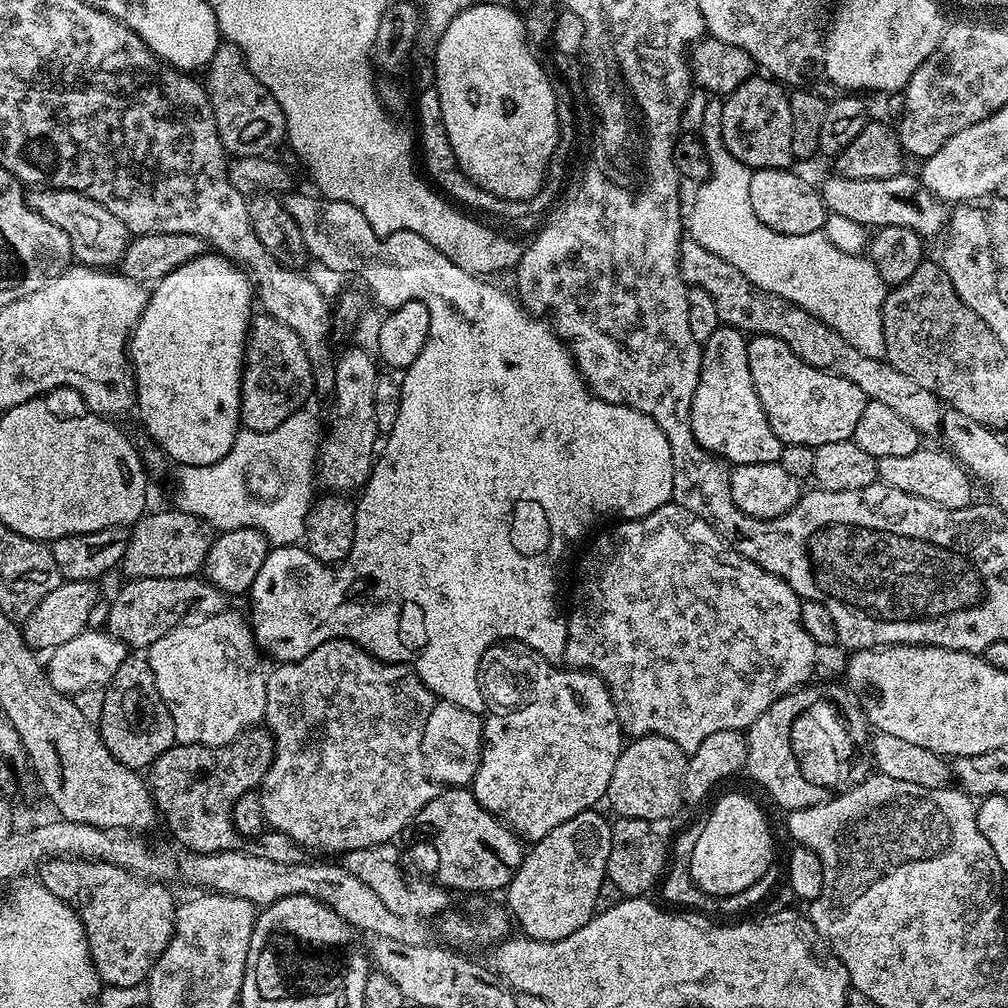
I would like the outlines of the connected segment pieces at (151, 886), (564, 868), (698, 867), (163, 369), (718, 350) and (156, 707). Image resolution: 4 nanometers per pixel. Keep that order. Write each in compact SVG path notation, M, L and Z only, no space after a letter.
M75 856L45 859L44 863L39 865L38 879L42 886L46 886L46 890L50 890L50 894L62 898L62 902L66 902L78 914L88 939L88 949L96 972L105 985L128 987L147 981L154 962L158 962L162 950L166 950L174 930L178 900L177 897L172 897L170 889L164 888L168 886L141 878L136 873L113 864L97 860L77 860Z
M589 810L582 814L574 814L574 818L570 818L570 822L562 822L562 826L554 826L554 830L550 830L550 834L543 836L541 840L535 841L527 849L522 866L512 875L512 881L508 883L506 895L506 907L510 913L511 919L520 923L520 928L525 937L529 940L561 940L570 934L574 934L574 930L578 930L582 926L586 926L586 922L592 919L594 913L597 911L596 899L598 898L598 890L602 886L602 882L606 879L608 871L608 859L610 858L610 834L612 833L612 826L609 817L604 817L600 810Z
M736 792L724 796L716 804L716 809L708 816L708 823L704 822L698 834L698 842L694 842L692 865L688 873L693 882L701 888L707 896L729 896L738 894L738 890L746 890L746 886L754 886L766 870L773 867L772 861L772 832L767 828L764 812L752 800L740 800Z
M205 251L204 255L178 266L166 278L156 281L148 297L148 304L140 321L132 330L130 341L130 363L136 378L136 399L140 420L146 431L152 435L151 443L164 453L169 461L179 464L212 464L221 460L229 452L236 441L237 432L241 431L240 422L240 379L244 373L244 346L248 342L248 330L254 315L254 285L249 282L243 268L236 267L232 261L215 251Z
M722 326L710 334L710 338L700 353L700 377L694 390L694 398L690 406L690 426L694 430L694 440L703 448L710 450L729 465L738 464L775 464L779 461L784 445L778 434L770 426L766 414L762 410L762 402L758 398L758 390L754 390L754 378L750 378L750 358L748 357L749 337L737 328Z
M128 655L122 666L118 666L118 674L114 674L103 692L104 701L100 704L100 720L98 719L100 737L106 750L110 750L110 754L118 758L118 762L128 768L144 770L176 743L174 718L162 694L158 694L154 674L143 655Z

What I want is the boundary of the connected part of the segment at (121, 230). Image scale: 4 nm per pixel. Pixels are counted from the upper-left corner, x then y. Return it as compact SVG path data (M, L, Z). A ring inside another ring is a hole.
M37 187L29 191L27 197L28 205L35 212L42 214L46 222L58 226L58 230L70 238L72 255L81 265L108 270L123 261L130 233L122 222L118 222L118 218L114 218L114 214L110 214L110 210L106 210L106 206L69 188Z

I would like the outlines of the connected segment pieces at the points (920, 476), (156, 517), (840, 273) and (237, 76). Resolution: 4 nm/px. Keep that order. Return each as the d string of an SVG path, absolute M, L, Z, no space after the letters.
M922 446L914 454L903 458L882 458L876 461L876 474L881 484L889 484L894 490L902 490L911 496L926 498L943 508L966 508L973 503L973 477L967 468L947 451Z
M179 510L151 512L131 525L126 554L119 562L119 571L124 571L128 580L186 578L197 575L210 554L214 539L213 526L193 513Z
M712 98L704 108L704 132L702 139L708 157L710 158L710 174L704 183L695 189L696 201L692 204L692 217L689 215L686 220L686 232L691 239L698 242L698 246L706 246L710 254L718 254L718 258L723 258L725 262L730 262L730 266L735 266L754 282L762 290L766 290L775 296L781 296L783 300L788 300L791 304L797 304L804 308L811 316L816 316L822 322L826 322L850 346L855 346L857 350L862 350L862 354L870 354L870 358L883 360L886 357L886 338L882 334L882 306L886 295L886 285L884 279L878 274L875 264L867 255L851 256L842 254L834 242L825 238L823 231L813 230L810 234L782 234L770 230L754 214L754 206L750 206L750 178L753 169L747 168L730 150L726 150L724 139L722 138L722 103L719 99Z
M222 42L208 63L202 83L208 90L208 101L214 110L214 122L218 126L220 141L225 153L237 156L268 156L271 148L286 136L284 112L278 102L254 78L248 68L242 50L236 44Z

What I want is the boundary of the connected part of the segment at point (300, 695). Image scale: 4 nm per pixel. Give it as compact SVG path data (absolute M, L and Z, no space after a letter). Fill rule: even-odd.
M326 640L322 646L309 650L304 656L293 658L288 664L277 663L275 667L273 672L271 669L267 673L268 689L263 719L268 731L272 733L274 758L258 789L265 825L269 829L276 829L288 835L293 842L300 844L304 849L317 848L320 852L343 854L395 841L397 839L395 836L407 824L409 827L415 821L418 810L422 810L426 802L433 800L438 791L436 781L428 774L422 750L422 734L426 730L426 722L434 706L438 703L437 697L433 696L432 691L418 678L415 667L407 664L388 664L384 660L374 658L349 640Z

